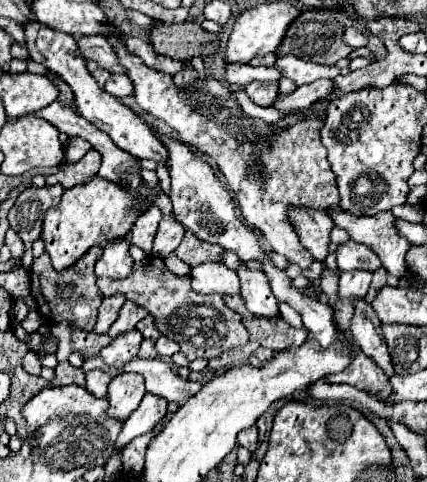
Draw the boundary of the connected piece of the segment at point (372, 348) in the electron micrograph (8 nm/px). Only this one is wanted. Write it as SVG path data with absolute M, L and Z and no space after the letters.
M364 298L352 300L352 306L354 306L354 316L352 316L352 324L350 324L350 334L356 342L356 346L366 356L370 356L384 370L386 376L392 376L394 370L392 370L388 348L384 344L380 318L376 316L372 306Z

